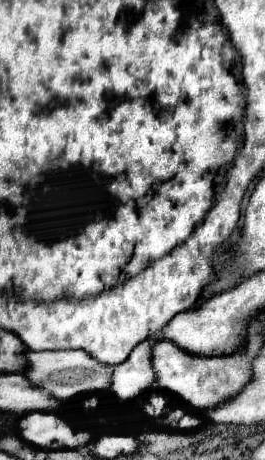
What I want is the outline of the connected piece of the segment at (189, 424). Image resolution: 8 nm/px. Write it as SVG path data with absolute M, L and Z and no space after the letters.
M186 413L179 421L179 427L182 429L191 429L202 426L205 423L205 419L194 415Z

